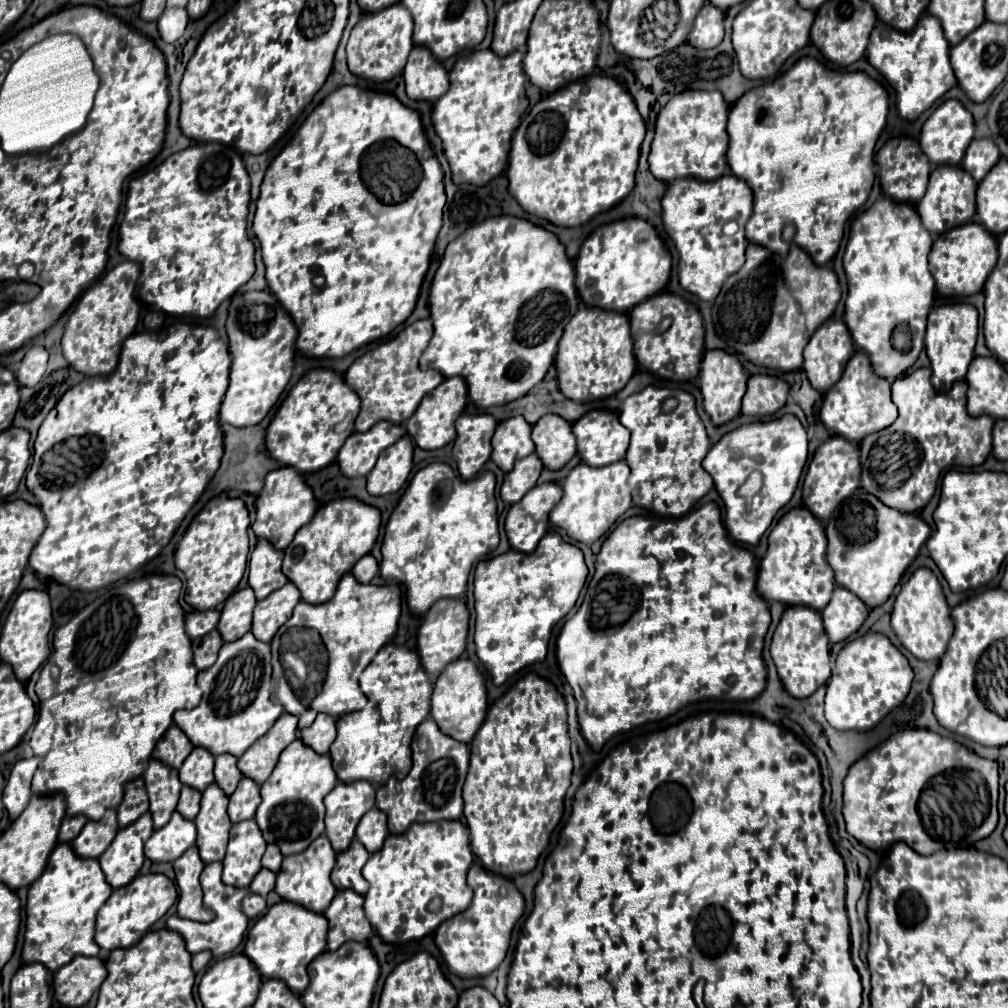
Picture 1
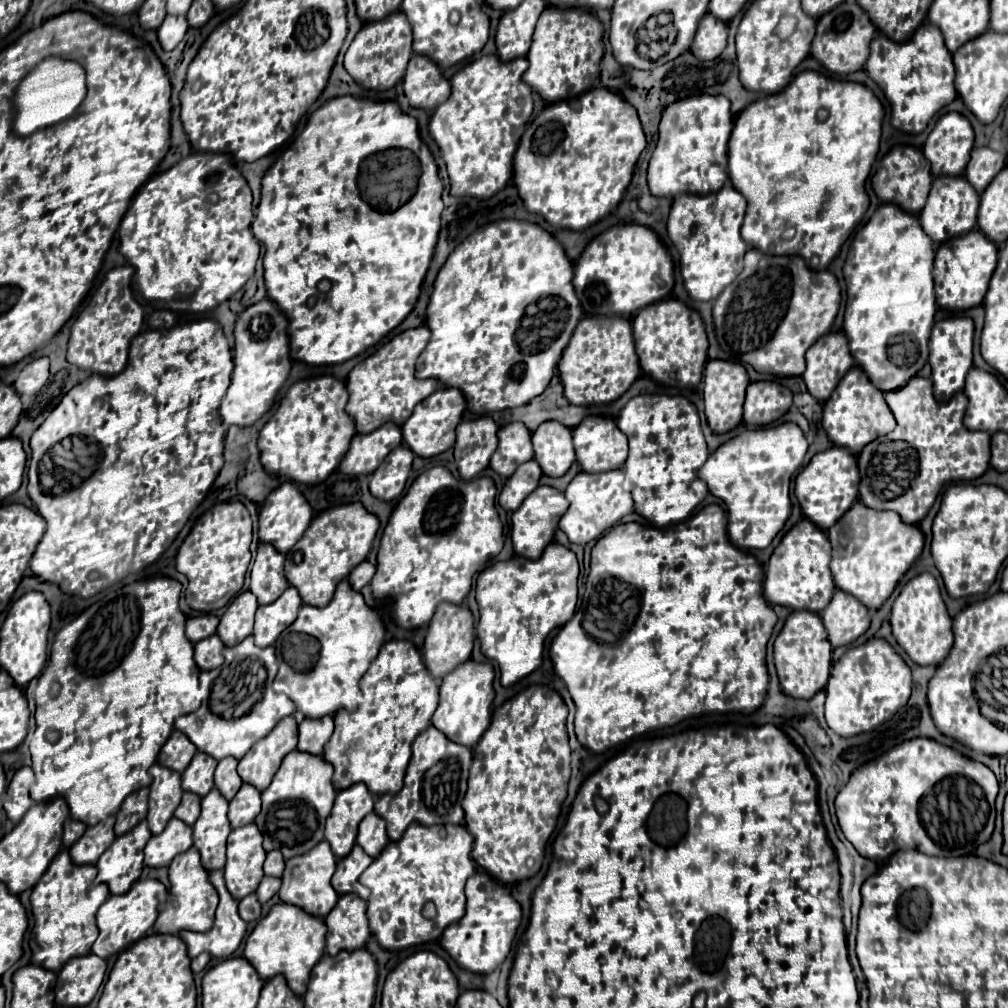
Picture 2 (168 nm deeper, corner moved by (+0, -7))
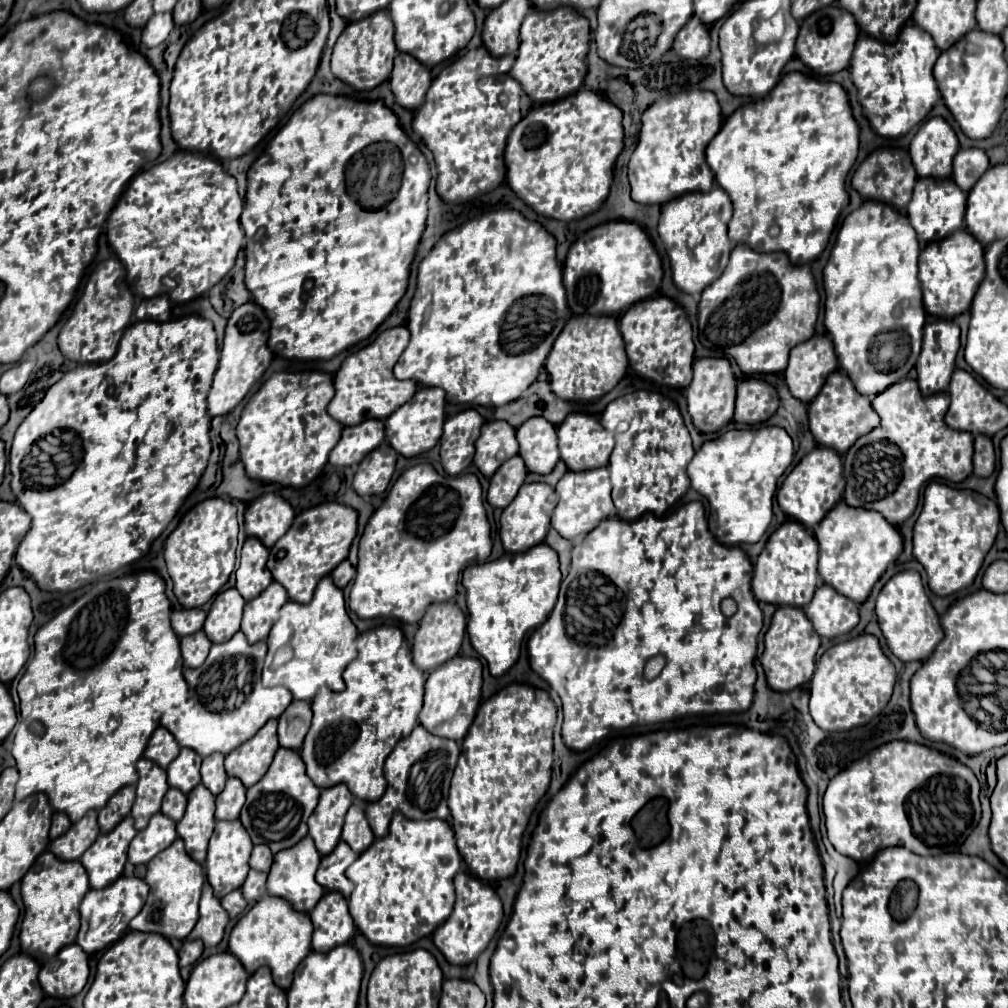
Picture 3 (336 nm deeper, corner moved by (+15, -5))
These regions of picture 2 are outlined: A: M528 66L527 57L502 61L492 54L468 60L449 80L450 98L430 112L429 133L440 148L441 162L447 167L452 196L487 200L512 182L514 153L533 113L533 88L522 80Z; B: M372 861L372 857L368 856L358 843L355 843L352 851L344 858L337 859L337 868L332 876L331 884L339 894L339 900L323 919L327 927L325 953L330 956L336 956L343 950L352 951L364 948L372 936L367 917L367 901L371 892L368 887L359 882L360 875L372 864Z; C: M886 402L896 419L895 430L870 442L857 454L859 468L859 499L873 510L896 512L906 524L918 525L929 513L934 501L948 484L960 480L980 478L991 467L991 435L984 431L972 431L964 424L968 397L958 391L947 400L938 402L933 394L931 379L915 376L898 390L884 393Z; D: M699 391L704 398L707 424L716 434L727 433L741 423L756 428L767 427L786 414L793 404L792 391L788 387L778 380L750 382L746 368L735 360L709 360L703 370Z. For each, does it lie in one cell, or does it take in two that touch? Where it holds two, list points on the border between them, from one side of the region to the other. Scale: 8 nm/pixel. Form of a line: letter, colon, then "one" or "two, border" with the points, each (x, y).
A: one
B: two, border (339, 895), (343, 893), (356, 893), (366, 901)
C: one
D: two, border (751, 382), (745, 389), (742, 404), (743, 422)

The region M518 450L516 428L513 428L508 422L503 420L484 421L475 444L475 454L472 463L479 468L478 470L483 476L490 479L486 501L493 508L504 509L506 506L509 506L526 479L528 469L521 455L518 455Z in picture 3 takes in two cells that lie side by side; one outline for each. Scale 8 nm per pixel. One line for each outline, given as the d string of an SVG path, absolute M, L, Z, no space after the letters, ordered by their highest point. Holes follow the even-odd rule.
M503 420L484 421L475 444L472 463L485 477L492 477L506 460L518 455L516 428Z
M515 455L501 464L497 472L490 477L487 502L493 508L506 508L517 496L523 485L528 469L521 455Z

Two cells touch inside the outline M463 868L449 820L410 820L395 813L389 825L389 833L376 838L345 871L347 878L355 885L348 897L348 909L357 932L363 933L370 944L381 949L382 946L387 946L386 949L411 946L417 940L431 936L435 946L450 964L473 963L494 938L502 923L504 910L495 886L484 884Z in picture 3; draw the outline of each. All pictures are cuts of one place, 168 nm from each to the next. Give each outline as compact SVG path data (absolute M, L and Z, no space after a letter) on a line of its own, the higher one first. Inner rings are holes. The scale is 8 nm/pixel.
M395 813L389 825L389 833L382 838L376 838L345 871L347 878L355 885L348 897L348 909L357 932L363 933L370 944L381 949L382 946L387 946L386 949L392 946L411 946L421 938L430 937L453 912L456 901L454 877L463 868L449 820L410 820Z
M463 869L454 877L456 901L451 916L433 931L435 946L450 964L469 965L488 947L503 919L503 904L495 892L495 886L484 884L470 871Z

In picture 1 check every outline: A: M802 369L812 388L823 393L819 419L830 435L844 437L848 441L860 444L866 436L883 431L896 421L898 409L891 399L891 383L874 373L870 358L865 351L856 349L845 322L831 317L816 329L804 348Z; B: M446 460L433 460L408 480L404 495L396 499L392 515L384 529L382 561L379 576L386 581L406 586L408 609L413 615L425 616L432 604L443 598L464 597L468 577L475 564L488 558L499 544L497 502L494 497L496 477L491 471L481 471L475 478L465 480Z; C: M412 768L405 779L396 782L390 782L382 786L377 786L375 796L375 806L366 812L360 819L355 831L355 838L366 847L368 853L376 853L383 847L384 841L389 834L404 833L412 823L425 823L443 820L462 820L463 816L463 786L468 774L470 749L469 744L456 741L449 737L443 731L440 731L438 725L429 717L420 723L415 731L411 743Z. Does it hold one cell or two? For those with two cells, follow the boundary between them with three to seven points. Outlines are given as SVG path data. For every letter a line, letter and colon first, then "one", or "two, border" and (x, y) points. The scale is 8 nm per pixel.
A: two, border (856, 349), (850, 355), (839, 379), (823, 394)
B: one
C: two, border (375, 806), (386, 816), (389, 833)

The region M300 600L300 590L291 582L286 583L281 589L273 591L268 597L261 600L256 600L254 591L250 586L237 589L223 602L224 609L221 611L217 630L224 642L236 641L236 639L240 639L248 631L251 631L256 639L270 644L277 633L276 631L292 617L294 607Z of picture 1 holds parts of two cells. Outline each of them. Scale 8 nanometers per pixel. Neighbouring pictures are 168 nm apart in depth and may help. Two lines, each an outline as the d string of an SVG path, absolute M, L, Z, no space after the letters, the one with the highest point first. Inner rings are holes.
M291 582L273 591L268 597L257 600L251 627L256 639L270 644L276 631L292 617L294 607L300 600L300 590Z
M250 586L237 589L223 604L217 630L224 642L236 641L251 631L253 610L257 604L254 591Z

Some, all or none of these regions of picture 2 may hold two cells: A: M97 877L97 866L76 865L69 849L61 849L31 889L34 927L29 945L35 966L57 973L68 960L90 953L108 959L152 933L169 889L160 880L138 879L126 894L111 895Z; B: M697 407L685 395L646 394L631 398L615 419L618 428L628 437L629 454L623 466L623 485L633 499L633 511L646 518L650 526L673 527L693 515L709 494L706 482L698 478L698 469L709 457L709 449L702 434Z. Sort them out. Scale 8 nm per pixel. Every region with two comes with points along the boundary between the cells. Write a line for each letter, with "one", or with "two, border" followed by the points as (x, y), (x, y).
A: two, border (110, 894), (95, 913), (98, 934), (90, 946), (91, 952)
B: one

